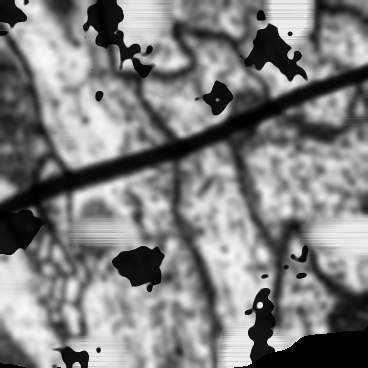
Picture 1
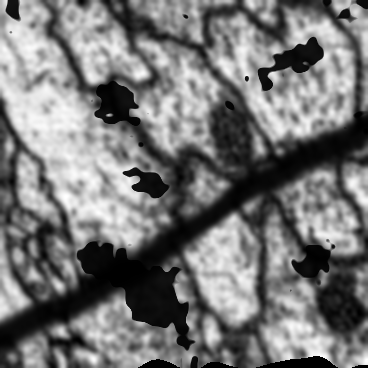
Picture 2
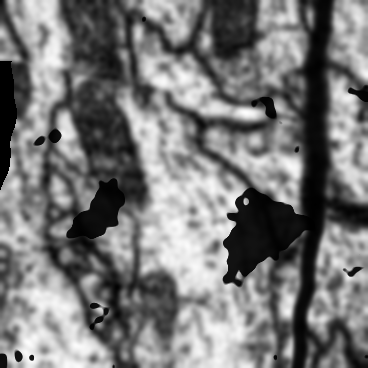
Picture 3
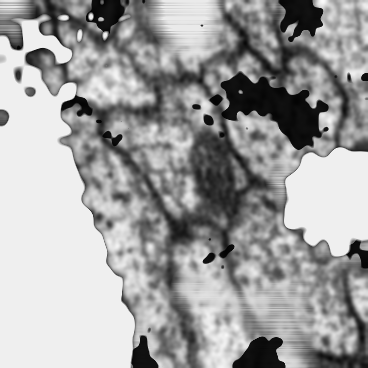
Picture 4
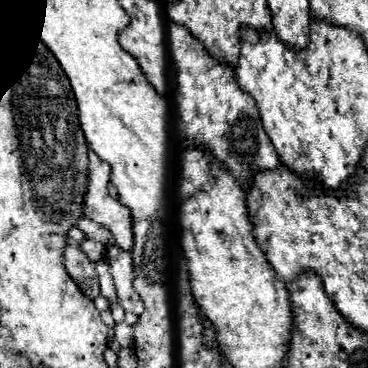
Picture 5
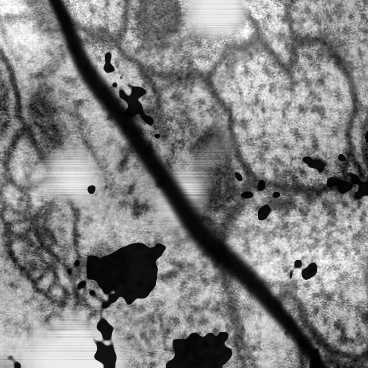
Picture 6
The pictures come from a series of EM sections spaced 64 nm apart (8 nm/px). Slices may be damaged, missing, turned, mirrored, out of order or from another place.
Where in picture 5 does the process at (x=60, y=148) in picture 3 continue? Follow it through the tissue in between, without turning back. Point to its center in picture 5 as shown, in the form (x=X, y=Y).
(x=102, y=209)

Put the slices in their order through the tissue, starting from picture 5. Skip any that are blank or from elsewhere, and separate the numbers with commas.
5, 2, 1, 6, 4, 3

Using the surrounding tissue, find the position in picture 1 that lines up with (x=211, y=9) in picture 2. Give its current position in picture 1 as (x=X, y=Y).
(x=246, y=0)

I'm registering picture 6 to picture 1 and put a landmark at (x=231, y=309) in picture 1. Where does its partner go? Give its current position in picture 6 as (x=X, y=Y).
(x=256, y=343)

